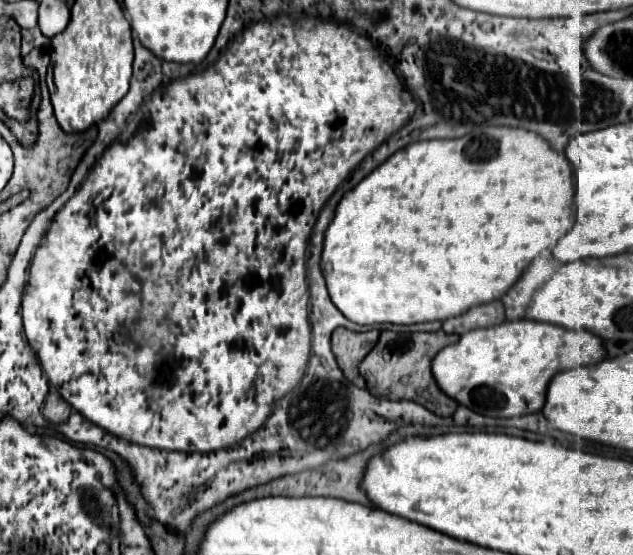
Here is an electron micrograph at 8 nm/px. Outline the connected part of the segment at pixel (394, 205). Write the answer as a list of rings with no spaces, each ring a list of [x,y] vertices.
[[[487,126],[455,140],[423,140],[395,152],[379,168],[367,174],[355,188],[343,194],[341,202],[337,204],[333,220],[325,230],[321,270],[333,304],[343,312],[343,316],[347,316],[355,324],[369,326],[385,322],[389,324],[419,324],[429,320],[443,322],[451,316],[461,316],[463,312],[467,312],[467,308],[473,308],[475,304],[499,300],[515,284],[515,280],[519,280],[519,276],[535,256],[555,246],[557,240],[571,230],[573,214],[575,204],[573,204],[571,162],[565,158],[565,154],[551,150],[551,146],[535,132],[505,126]]]

